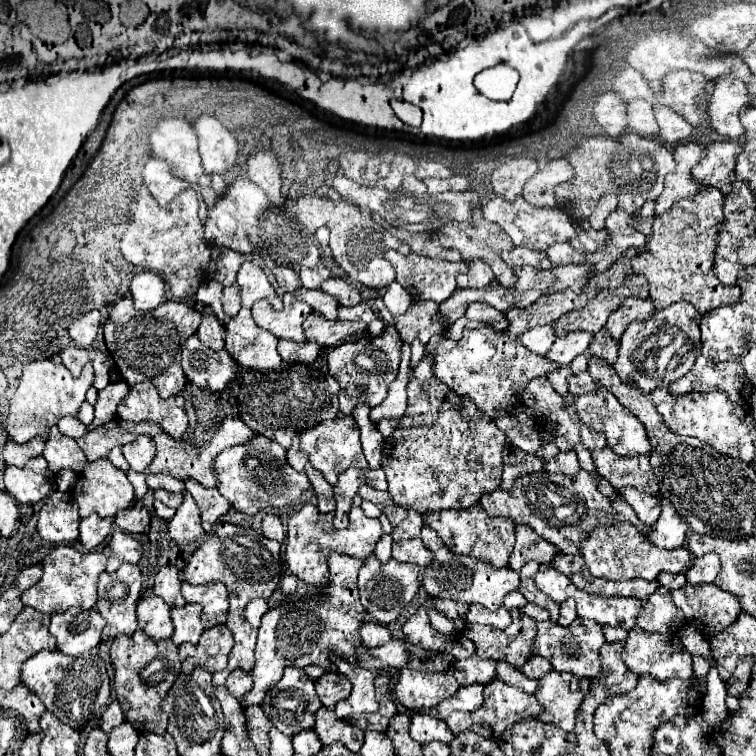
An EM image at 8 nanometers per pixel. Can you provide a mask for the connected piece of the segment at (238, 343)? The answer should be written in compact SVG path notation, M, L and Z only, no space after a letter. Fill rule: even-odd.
M240 308L240 312L230 318L230 322L226 324L226 350L228 354L246 370L274 370L280 366L282 358L276 350L276 344L278 344L278 338L274 334L270 334L268 330L264 328L258 328L256 322L252 320L252 314L250 314L250 308Z

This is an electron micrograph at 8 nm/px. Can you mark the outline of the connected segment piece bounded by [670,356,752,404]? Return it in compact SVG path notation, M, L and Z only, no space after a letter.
M698 356L696 364L688 374L670 384L672 392L712 392L716 388L724 390L730 400L746 404L752 394L752 384L744 376L744 368L736 362L714 362L710 358Z

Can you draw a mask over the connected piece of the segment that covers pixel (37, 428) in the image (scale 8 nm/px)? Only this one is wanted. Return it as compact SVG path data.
M52 356L46 360L28 362L22 368L22 376L18 380L16 394L10 400L10 414L6 418L6 432L10 440L22 444L32 440L34 436L42 436L48 440L48 432L58 424L64 416L76 416L80 404L86 400L86 392L92 386L94 370L91 363L83 368L80 378L72 378L68 368L60 362L60 356Z

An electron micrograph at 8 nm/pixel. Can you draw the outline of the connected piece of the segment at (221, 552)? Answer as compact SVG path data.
M218 522L210 538L202 546L198 546L188 558L188 564L182 570L182 578L188 584L222 582L228 588L230 612L226 618L226 626L230 628L234 636L234 648L228 654L228 666L224 670L214 672L212 682L224 684L234 668L244 668L250 672L254 664L254 646L256 646L258 632L246 622L244 608L254 598L268 600L274 594L274 590L280 586L280 578L282 578L280 544L268 540L260 530L250 530L250 528L228 524L228 522Z

